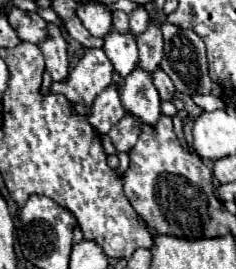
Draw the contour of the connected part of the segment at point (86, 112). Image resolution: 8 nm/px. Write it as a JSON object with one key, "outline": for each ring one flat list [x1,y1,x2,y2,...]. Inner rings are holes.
{"outline":[[107,87,103,89,95,101,91,105,83,105,83,103,71,103,71,111,75,115,81,115,89,121,89,125,99,133,107,133,113,125,117,125,117,121,123,119,125,109,121,105,121,99,117,95,115,87]]}

